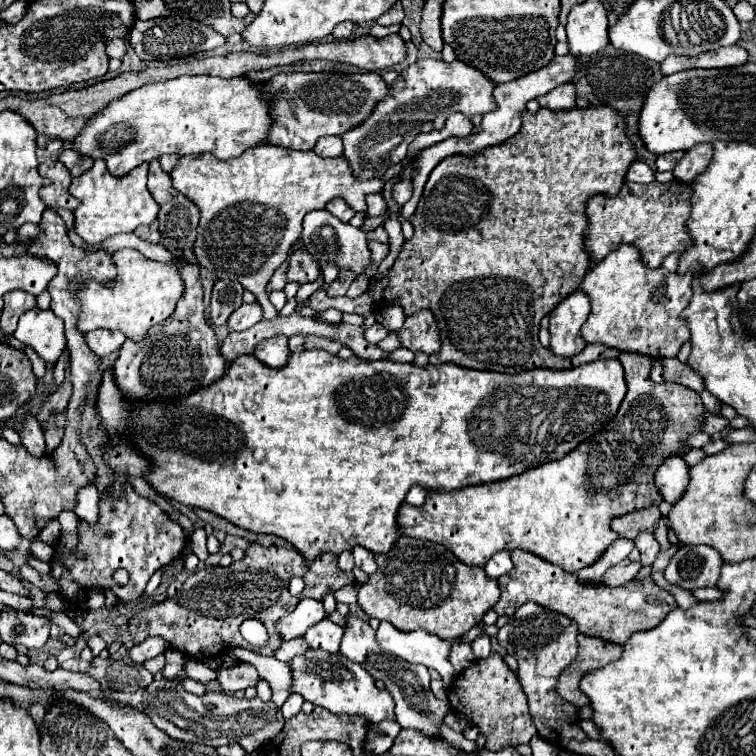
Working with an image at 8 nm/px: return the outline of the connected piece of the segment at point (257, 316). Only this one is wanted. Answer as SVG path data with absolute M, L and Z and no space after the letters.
M242 303L240 309L236 309L236 313L232 313L232 317L228 319L228 325L232 331L246 331L252 325L256 325L258 321L262 321L262 309L258 303Z

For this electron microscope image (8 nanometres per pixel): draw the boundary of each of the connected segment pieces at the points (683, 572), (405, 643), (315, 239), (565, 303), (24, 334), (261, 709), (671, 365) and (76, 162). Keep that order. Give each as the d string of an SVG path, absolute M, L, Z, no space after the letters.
M682 545L666 567L666 579L680 585L682 589L716 587L720 577L722 559L708 545Z
M386 621L380 623L376 639L384 651L408 663L422 663L428 669L436 669L444 683L452 683L456 671L450 663L450 641L442 641L440 637L428 631L404 633Z
M312 211L304 217L304 229L302 229L302 241L310 255L314 255L322 263L336 263L340 269L350 269L356 275L364 273L364 269L370 265L370 249L366 245L366 233L360 227L354 227L350 223L336 221L328 211Z
M580 289L572 291L550 311L550 349L558 357L574 357L586 341L580 337L580 325L588 317L588 295Z
M38 307L26 311L18 319L18 329L14 337L32 347L46 363L56 363L62 351L66 349L64 321L56 317L50 309L42 311Z
M168 679L154 681L146 687L142 711L152 719L158 729L162 729L168 737L176 741L204 743L210 747L236 741L248 753L254 751L254 745L266 743L280 731L280 719L276 715L278 707L272 701L264 703L258 697L248 701L222 693L206 693L204 697L198 697L184 691L184 687L180 687L176 681Z
M676 357L660 359L664 365L664 379L672 383L680 383L688 389L694 389L696 393L704 391L704 381L700 381L700 375L692 369L688 369L686 363L680 363Z
M62 149L58 153L58 161L68 169L68 173L72 177L80 177L82 173L86 173L90 167L92 167L92 159L90 157L84 157L80 153L76 153L74 149Z

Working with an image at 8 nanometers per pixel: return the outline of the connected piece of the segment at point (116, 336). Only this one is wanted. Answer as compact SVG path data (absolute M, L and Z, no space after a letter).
M95 329L86 333L86 343L92 349L94 355L104 357L110 355L114 351L120 349L120 345L124 343L124 335L120 331L111 331L109 329Z

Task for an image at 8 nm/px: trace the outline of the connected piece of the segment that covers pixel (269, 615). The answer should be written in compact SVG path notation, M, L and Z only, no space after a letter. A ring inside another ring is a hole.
M250 545L246 555L232 563L230 567L204 567L184 581L182 589L152 607L140 611L128 621L128 631L134 643L142 643L148 637L162 637L172 649L188 653L194 659L208 659L216 655L226 655L232 647L254 649L262 655L272 655L280 647L280 639L276 633L276 621L288 615L300 599L318 599L322 601L328 593L338 591L340 587L354 581L354 573L344 573L338 567L338 555L322 553L316 557L312 567L304 567L304 557L296 549L280 549L280 547L262 547ZM300 575L304 579L304 589L300 595L290 595L288 583L292 577ZM246 619L262 619L266 621L268 643L266 647L252 647L240 635L240 625Z

